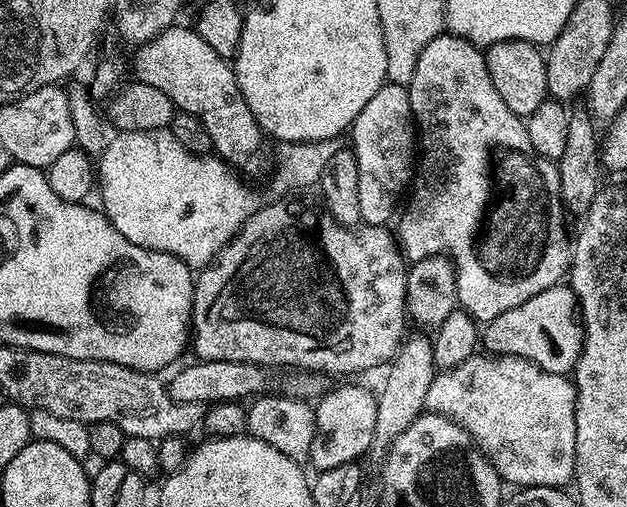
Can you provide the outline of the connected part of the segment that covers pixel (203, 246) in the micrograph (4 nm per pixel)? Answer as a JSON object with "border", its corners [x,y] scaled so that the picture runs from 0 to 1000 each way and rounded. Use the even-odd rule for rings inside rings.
{"border":[[[271,254],[258,258],[191,258],[175,276],[163,312],[155,321],[155,377],[164,383],[161,408],[171,432],[187,452],[187,460],[193,460],[193,467],[206,467],[206,475],[212,475],[212,483],[225,483],[231,491],[270,499],[276,507],[295,515],[298,525],[306,531],[329,527],[348,503],[351,491],[388,450],[388,438],[407,416],[413,414],[416,394],[386,357],[389,359],[378,343],[375,331],[368,323],[360,321],[357,314],[348,312],[337,302],[313,302],[295,296],[282,278],[282,270],[276,270]]]}

